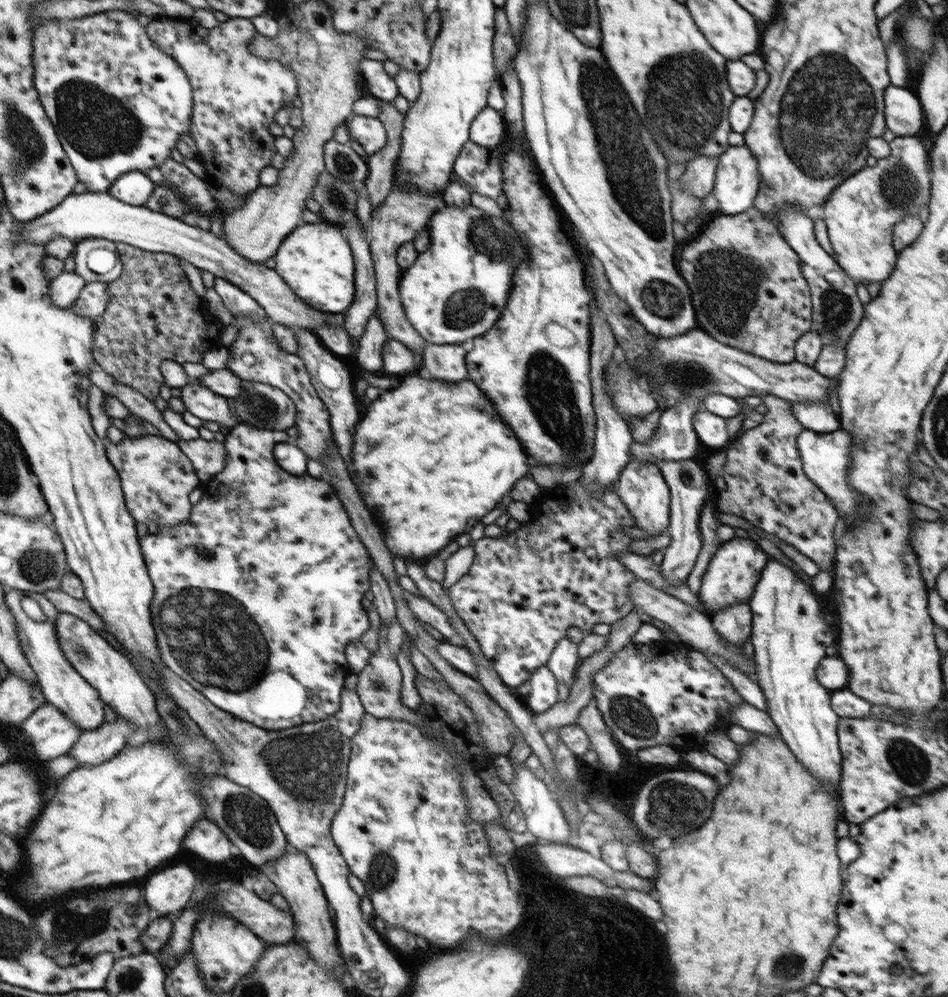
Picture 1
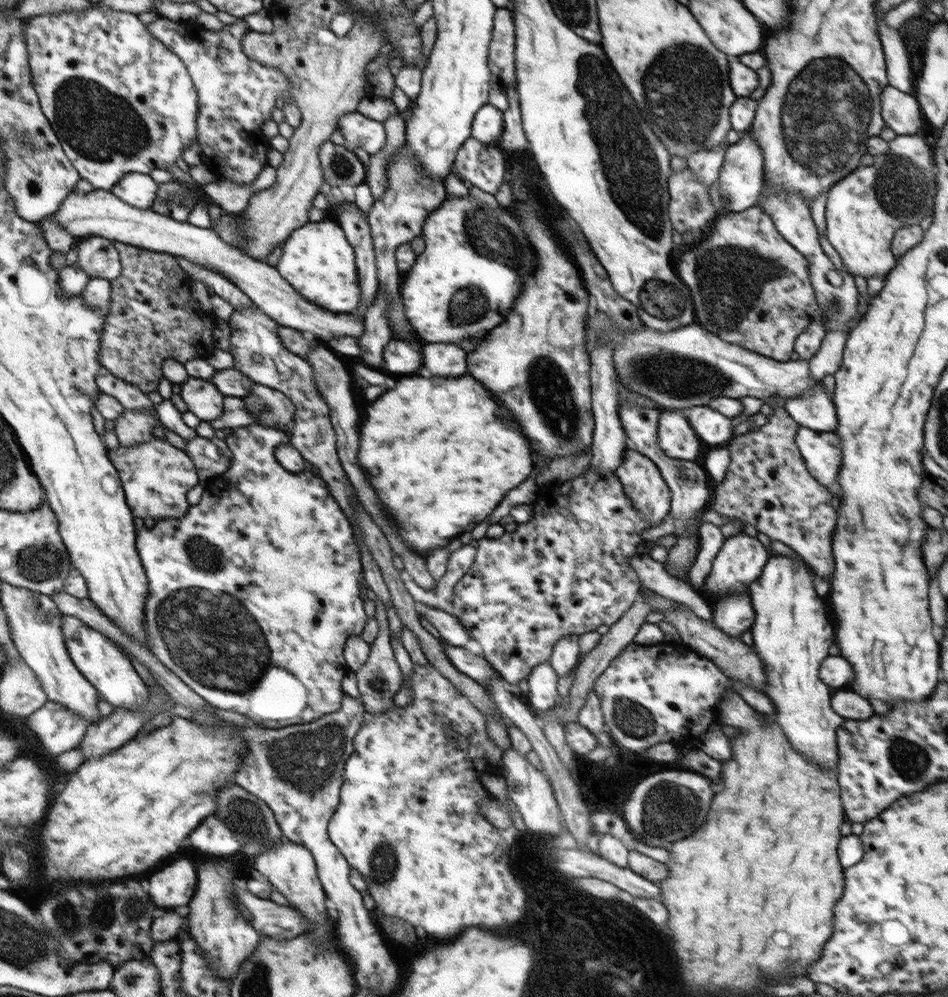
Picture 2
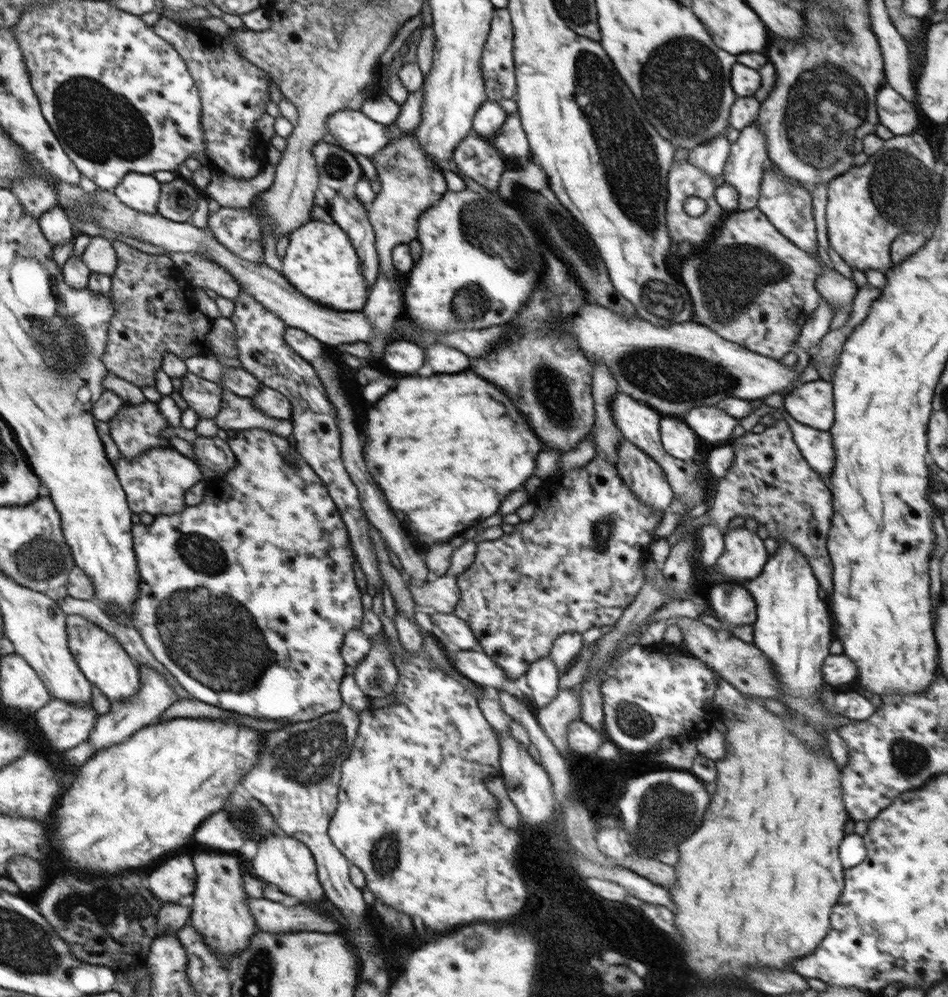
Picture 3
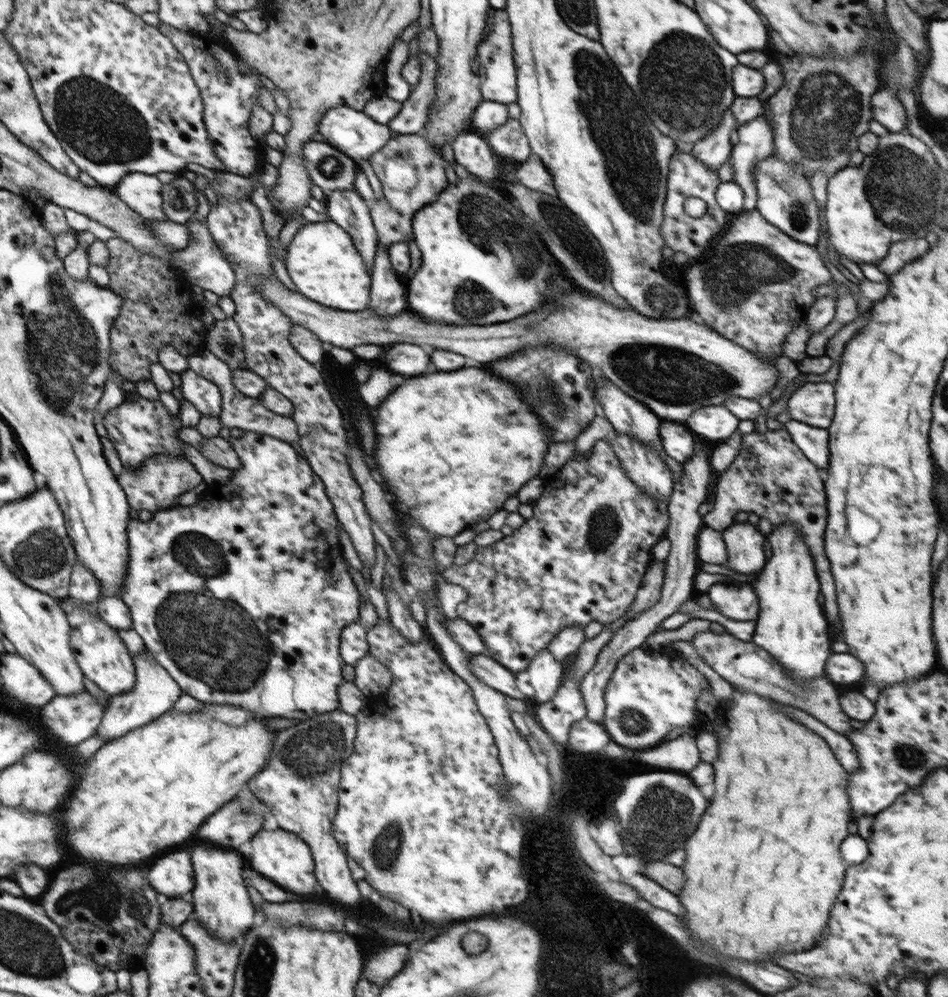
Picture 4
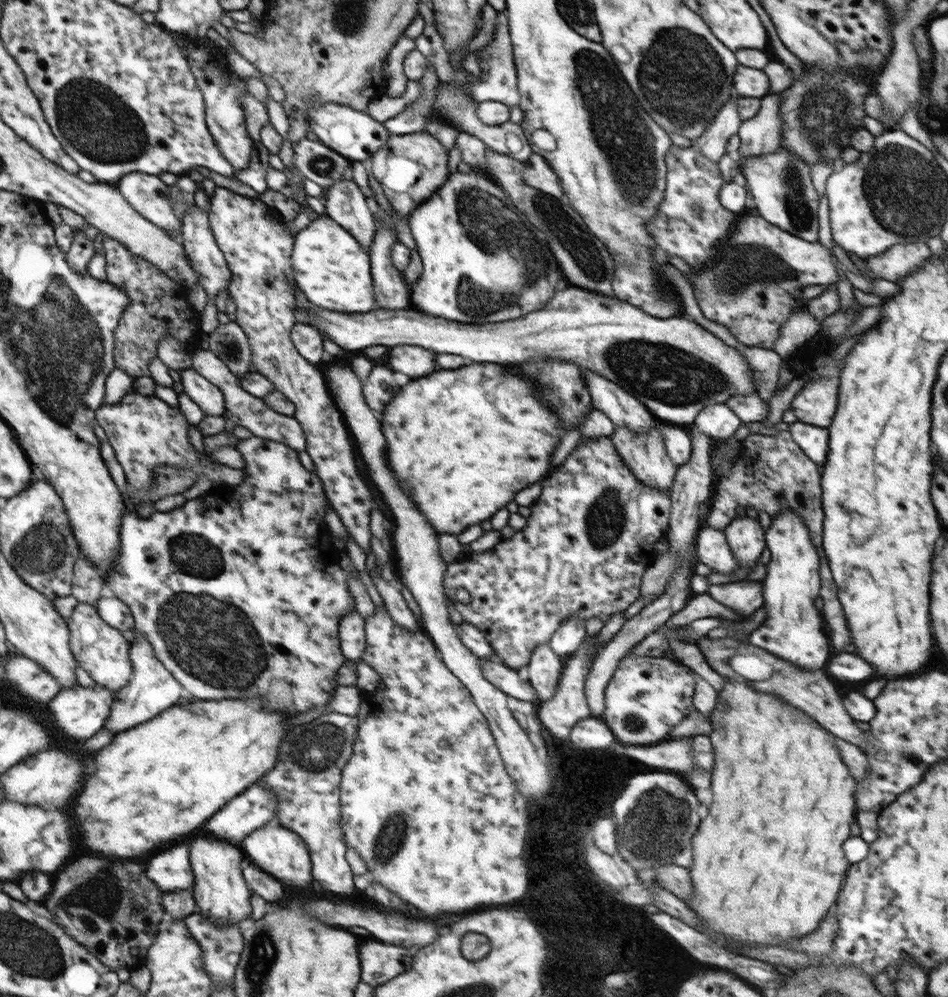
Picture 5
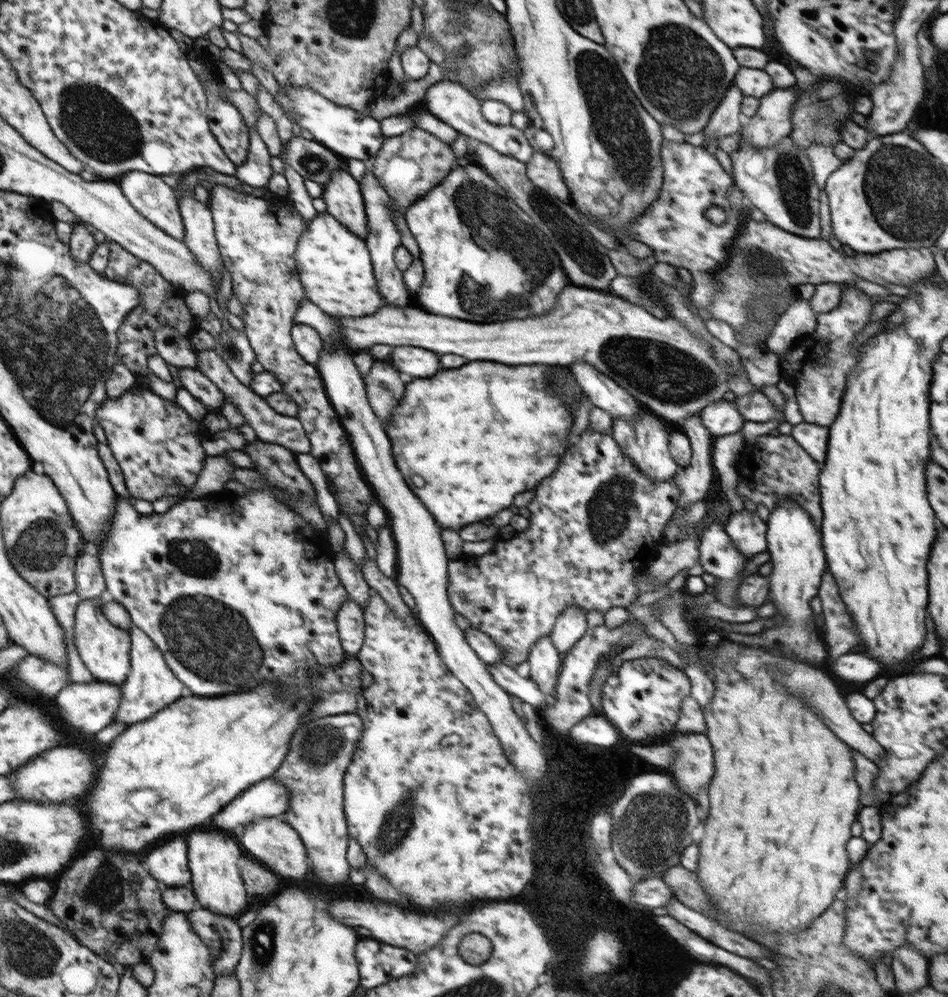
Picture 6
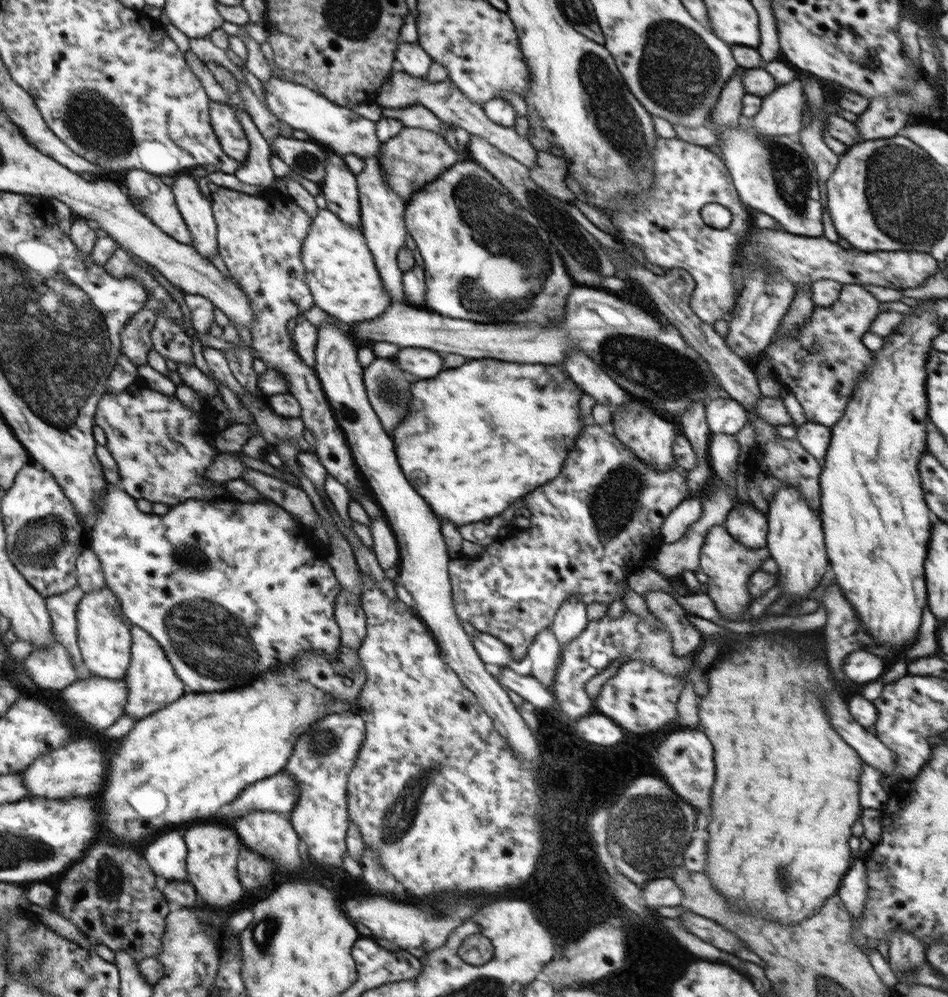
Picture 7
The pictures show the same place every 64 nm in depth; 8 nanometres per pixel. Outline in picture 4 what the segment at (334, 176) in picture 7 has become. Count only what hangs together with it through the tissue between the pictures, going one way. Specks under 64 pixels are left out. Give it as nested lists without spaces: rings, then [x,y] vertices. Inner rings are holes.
[[[354,188],[333,190],[332,195],[326,196],[325,204],[328,220],[338,224],[352,237],[354,246],[372,276],[378,233],[370,216],[370,203]]]

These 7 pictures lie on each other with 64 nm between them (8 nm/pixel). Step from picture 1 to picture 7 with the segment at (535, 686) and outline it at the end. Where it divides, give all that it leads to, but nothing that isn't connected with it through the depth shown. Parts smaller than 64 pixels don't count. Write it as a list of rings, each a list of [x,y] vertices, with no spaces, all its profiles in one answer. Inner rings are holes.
[[[550,626],[536,635],[528,647],[527,656],[532,661],[531,675],[553,691],[556,671],[561,661],[561,648]]]

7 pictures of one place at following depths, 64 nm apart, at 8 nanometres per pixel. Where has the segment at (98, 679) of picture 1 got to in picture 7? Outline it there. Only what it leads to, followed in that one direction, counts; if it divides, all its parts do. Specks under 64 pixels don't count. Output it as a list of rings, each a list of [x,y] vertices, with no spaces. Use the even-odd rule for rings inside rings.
[[[104,586],[102,589],[83,593],[78,603],[77,611],[77,641],[89,672],[92,675],[108,677],[108,679],[124,679],[130,662],[131,628],[126,626],[126,614],[112,589]]]

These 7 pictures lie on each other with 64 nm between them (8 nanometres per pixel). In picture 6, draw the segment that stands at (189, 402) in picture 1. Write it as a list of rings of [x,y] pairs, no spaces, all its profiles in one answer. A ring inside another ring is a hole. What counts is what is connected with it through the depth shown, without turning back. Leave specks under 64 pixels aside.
[[[180,367],[179,376],[182,387],[203,403],[208,410],[212,410],[212,412],[221,411],[225,401],[224,394],[198,367]]]

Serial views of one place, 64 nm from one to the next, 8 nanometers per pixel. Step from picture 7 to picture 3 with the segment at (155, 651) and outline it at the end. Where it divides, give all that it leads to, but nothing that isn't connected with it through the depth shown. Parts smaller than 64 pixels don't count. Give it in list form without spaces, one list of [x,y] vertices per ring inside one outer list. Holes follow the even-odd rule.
[[[140,663],[140,680],[143,682],[140,683],[138,693],[128,697],[125,702],[111,702],[110,711],[99,715],[95,728],[92,728],[91,736],[88,736],[88,741],[94,746],[94,752],[123,743],[142,727],[158,723],[162,713],[179,700],[178,695],[174,692],[174,687],[168,683],[168,679],[160,671],[152,669],[150,665]]]

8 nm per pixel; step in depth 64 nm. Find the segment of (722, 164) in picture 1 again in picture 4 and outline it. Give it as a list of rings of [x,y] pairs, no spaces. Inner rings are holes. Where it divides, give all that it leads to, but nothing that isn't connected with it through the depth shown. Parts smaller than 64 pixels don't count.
[[[760,114],[737,128],[739,142],[731,148],[730,162],[734,174],[734,183],[738,183],[744,191],[743,210],[756,208],[756,180],[754,165],[767,159],[774,152],[774,133],[770,119]]]

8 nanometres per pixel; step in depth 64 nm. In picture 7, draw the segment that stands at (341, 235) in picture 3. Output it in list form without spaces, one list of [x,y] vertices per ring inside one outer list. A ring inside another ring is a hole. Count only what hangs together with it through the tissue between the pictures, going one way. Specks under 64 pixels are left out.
[[[319,209],[316,213],[300,253],[314,304],[334,319],[349,325],[368,322],[378,318],[392,304],[361,229],[345,224],[330,209]]]

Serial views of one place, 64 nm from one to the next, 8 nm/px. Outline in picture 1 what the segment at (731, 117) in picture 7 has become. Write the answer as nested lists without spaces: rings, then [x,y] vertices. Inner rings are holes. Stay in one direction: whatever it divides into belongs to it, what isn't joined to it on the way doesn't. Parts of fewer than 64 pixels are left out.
[[[700,155],[690,159],[685,166],[686,172],[679,179],[682,181],[682,187],[686,187],[694,195],[704,198],[713,190],[716,166],[718,166],[718,157]]]

